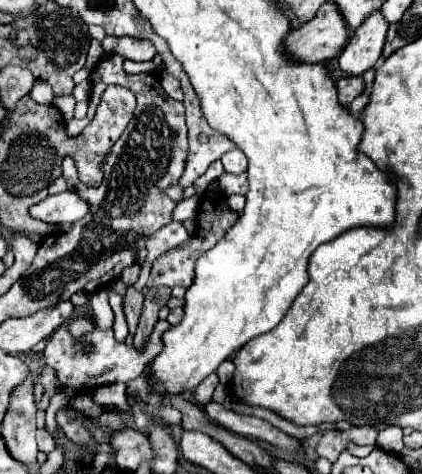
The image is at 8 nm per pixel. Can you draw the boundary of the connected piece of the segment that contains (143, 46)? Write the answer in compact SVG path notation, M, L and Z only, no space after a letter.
M106 36L102 40L102 46L104 46L104 52L108 52L108 54L120 54L124 58L138 60L138 62L146 62L156 56L156 50L150 42L128 38L128 36L124 36L124 38Z

